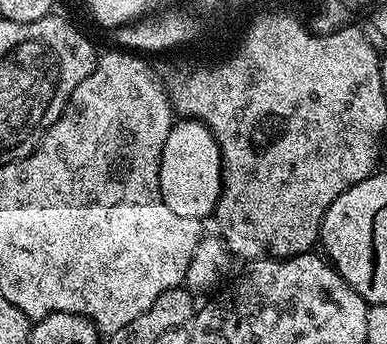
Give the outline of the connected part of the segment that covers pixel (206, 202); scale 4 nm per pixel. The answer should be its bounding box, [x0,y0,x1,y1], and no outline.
[159,118,223,220]

